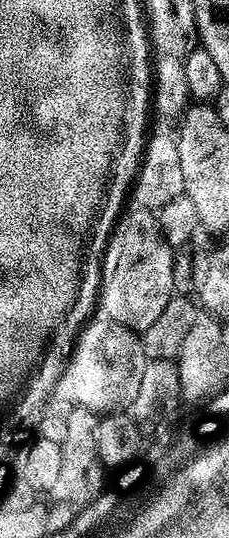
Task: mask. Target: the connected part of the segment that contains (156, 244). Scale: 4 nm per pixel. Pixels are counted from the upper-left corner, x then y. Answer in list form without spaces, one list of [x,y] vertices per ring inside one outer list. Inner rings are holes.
[[[132,208],[117,222],[113,230],[113,239],[109,242],[109,254],[117,258],[113,262],[113,270],[105,274],[105,283],[101,286],[101,302],[105,305],[106,319],[125,326],[134,332],[144,332],[155,324],[156,318],[162,314],[163,308],[175,296],[173,288],[173,255],[174,247],[167,244],[164,234],[161,232],[161,224],[158,215],[151,210]]]

